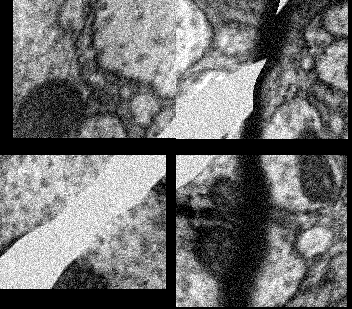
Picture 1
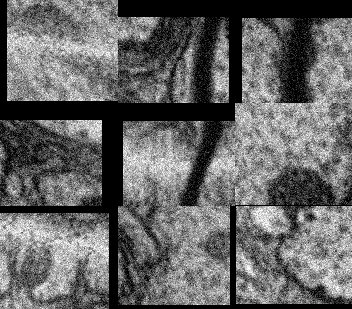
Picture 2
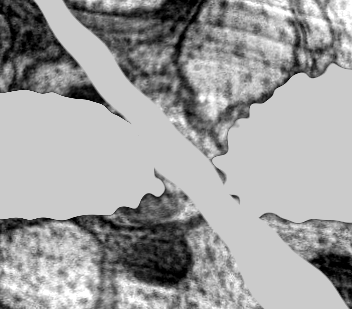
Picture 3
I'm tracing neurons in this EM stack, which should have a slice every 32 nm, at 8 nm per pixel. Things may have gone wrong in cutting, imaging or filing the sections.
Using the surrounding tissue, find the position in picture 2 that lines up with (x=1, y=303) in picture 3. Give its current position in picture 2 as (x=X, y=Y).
(x=299, y=278)

